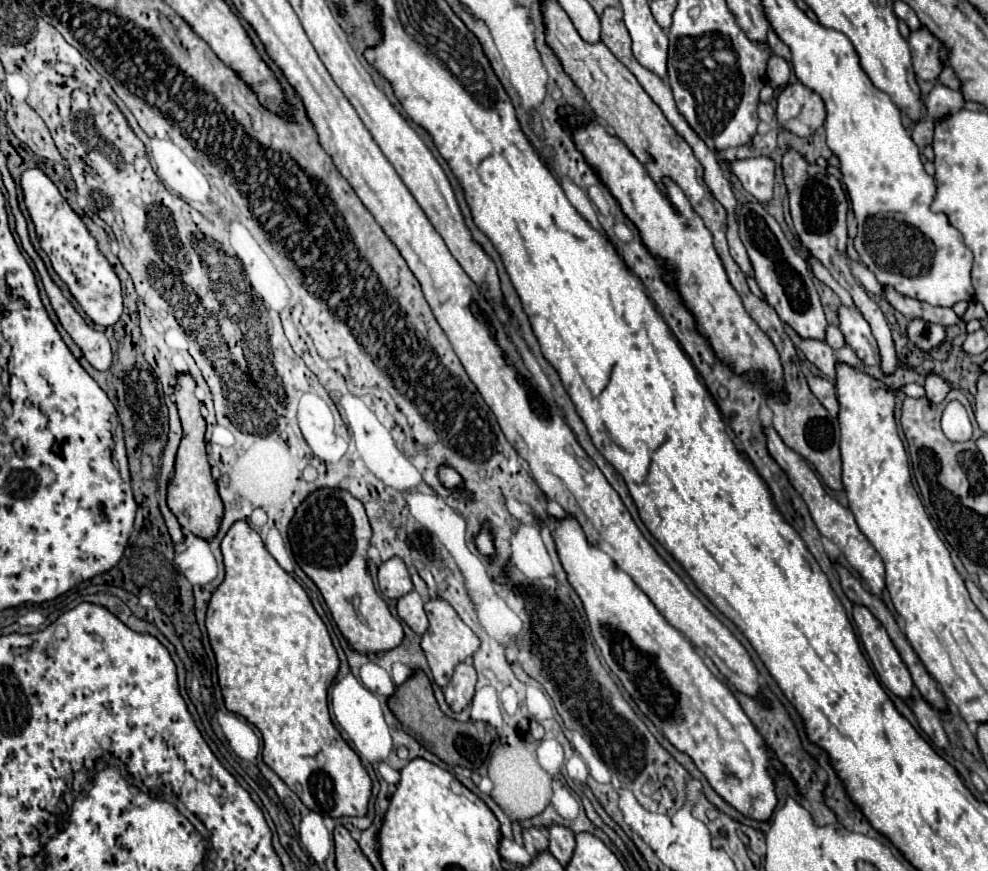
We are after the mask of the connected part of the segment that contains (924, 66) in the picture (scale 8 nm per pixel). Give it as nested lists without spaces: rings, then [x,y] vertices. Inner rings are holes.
[[[920,30],[908,36],[908,44],[916,76],[922,80],[936,80],[942,72],[940,42],[928,30]]]

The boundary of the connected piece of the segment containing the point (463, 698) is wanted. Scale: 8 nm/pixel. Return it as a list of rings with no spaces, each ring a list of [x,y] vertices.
[[[462,662],[456,666],[454,676],[450,678],[450,684],[444,688],[444,696],[448,706],[454,712],[462,712],[474,696],[474,686],[476,686],[476,670],[472,664]]]

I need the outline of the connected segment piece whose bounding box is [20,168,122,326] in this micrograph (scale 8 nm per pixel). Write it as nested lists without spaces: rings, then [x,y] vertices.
[[[38,168],[26,170],[20,182],[22,182],[26,210],[34,222],[38,242],[42,250],[48,254],[54,272],[62,278],[62,282],[66,282],[72,296],[76,298],[76,302],[82,306],[82,310],[94,324],[100,326],[116,324],[122,314],[120,280],[114,274],[108,260],[98,252],[96,240],[86,230],[84,222],[72,212],[68,202],[60,196],[58,188],[42,170]]]

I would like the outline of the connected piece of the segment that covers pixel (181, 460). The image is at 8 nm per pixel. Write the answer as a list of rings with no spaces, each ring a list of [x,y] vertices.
[[[190,374],[178,376],[178,382],[174,386],[174,396],[176,396],[176,406],[178,406],[178,414],[180,414],[184,434],[182,434],[180,448],[178,448],[178,454],[176,454],[174,478],[168,484],[168,508],[178,518],[182,528],[186,528],[192,534],[208,540],[208,538],[214,538],[214,534],[220,528],[222,500],[218,496],[216,482],[210,474],[210,464],[208,464],[206,450],[204,450],[206,422],[200,414],[200,400],[194,396],[194,388],[196,388],[196,382]]]

